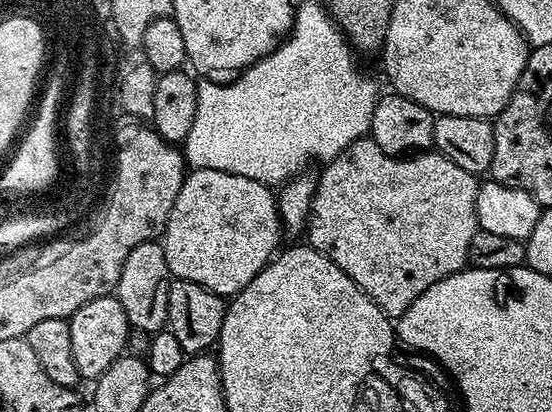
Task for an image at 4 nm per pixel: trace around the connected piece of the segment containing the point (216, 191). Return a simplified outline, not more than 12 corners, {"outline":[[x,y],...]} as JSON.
{"outline":[[191,169],[161,244],[230,299],[276,256],[272,186]]}

